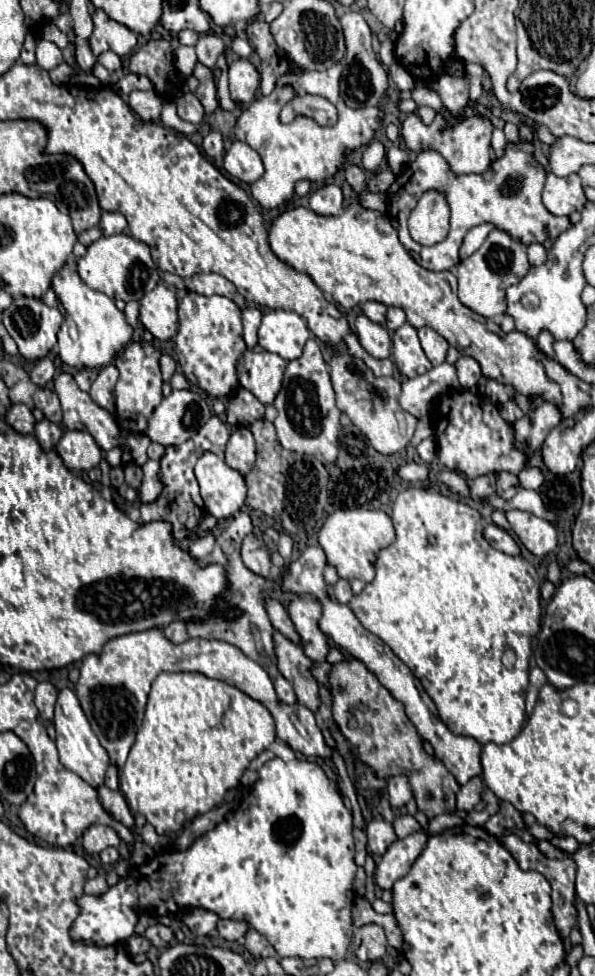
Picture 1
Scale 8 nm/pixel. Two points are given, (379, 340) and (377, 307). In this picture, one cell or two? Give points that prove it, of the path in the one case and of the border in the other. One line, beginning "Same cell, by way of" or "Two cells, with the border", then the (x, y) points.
Two cells, with the border (360, 312), (367, 316), (367, 318), (369, 318), (371, 322), (375, 322), (375, 324), (380, 324), (382, 327), (385, 326)

